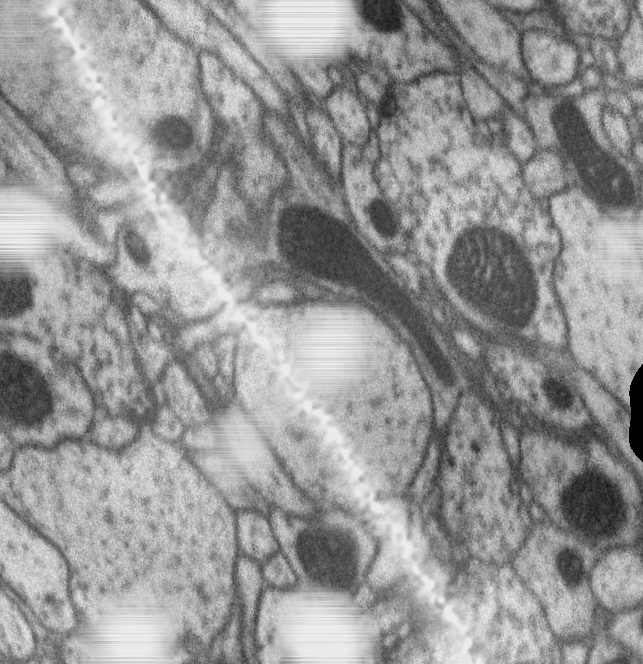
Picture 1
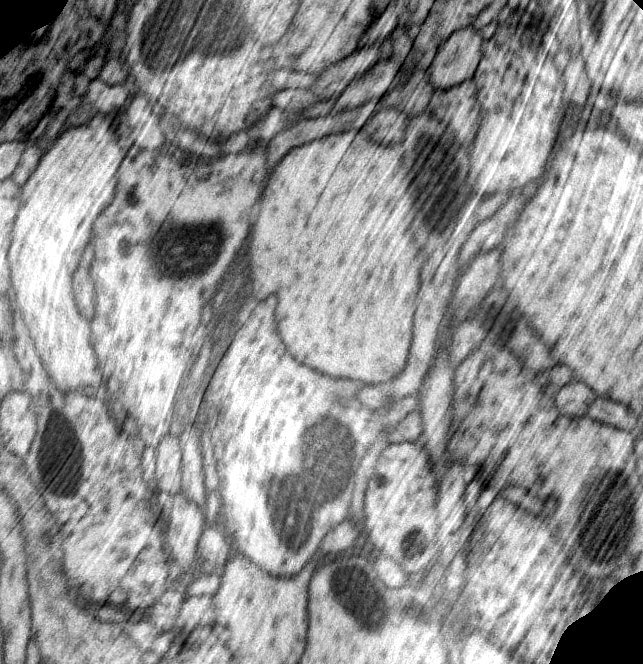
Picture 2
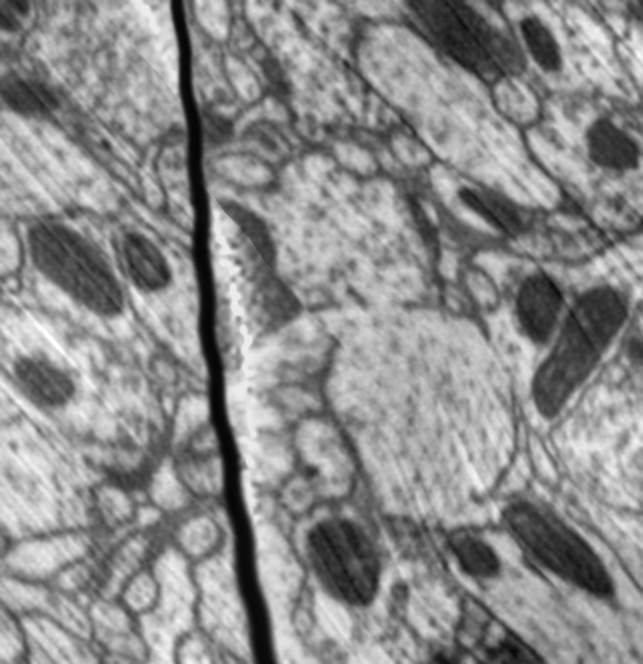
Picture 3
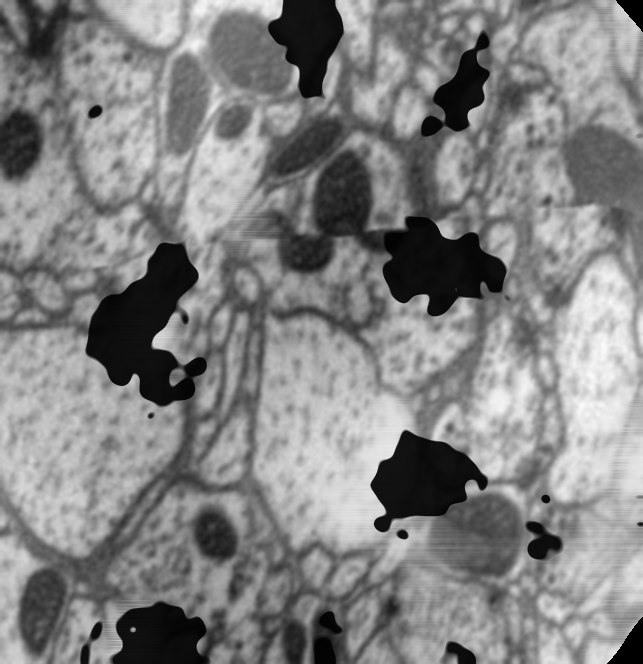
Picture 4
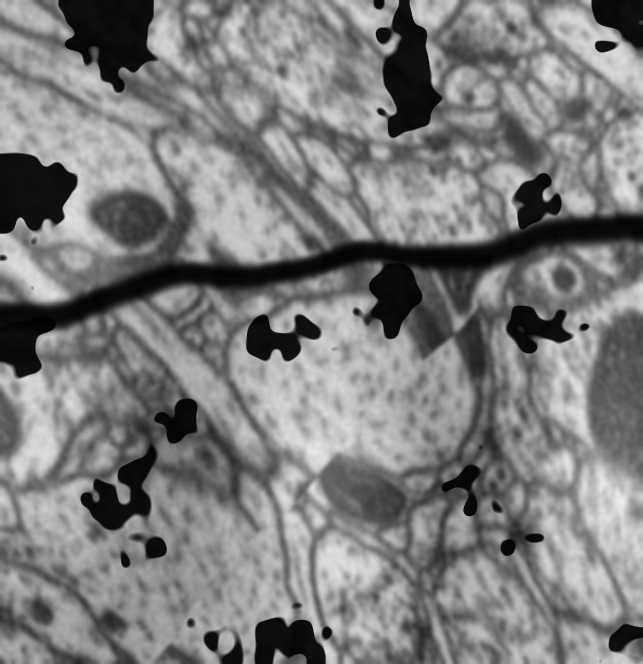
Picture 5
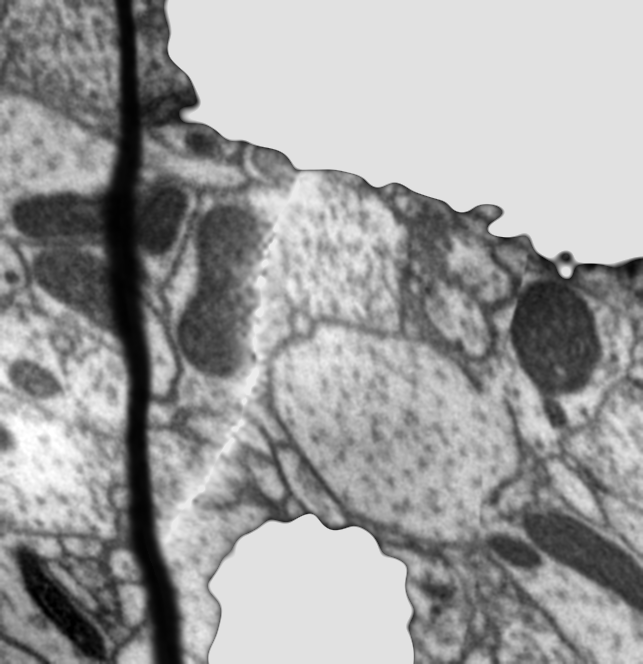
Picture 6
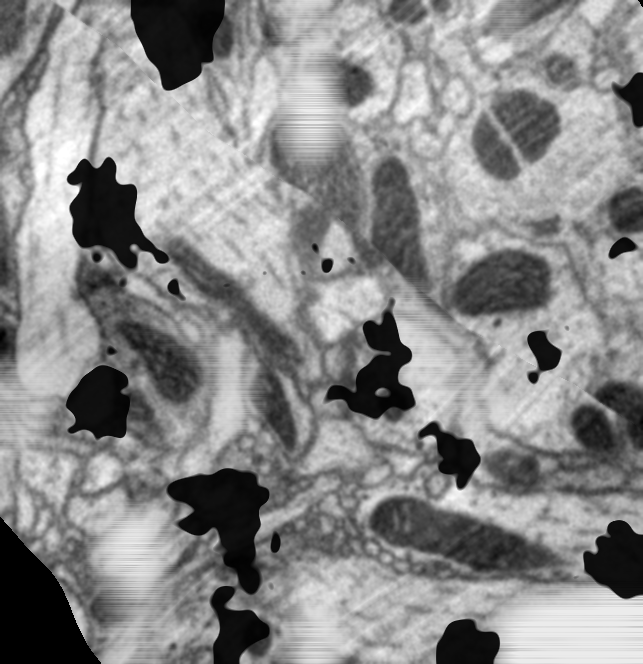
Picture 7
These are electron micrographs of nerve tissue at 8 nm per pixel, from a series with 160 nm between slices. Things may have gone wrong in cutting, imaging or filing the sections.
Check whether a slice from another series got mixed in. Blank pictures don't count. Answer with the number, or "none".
7

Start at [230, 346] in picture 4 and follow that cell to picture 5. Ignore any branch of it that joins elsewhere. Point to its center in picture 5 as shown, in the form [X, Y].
[300, 540]

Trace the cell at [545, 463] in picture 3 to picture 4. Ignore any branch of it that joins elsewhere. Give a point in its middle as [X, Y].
[362, 614]

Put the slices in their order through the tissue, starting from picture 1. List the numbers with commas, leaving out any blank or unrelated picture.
1, 5, 2, 4, 6, 3

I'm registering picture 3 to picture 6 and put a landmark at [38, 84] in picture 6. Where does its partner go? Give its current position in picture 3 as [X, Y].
[59, 94]

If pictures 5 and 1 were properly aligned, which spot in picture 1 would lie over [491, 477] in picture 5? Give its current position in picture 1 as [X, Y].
[442, 525]

